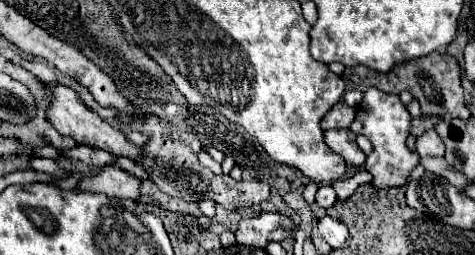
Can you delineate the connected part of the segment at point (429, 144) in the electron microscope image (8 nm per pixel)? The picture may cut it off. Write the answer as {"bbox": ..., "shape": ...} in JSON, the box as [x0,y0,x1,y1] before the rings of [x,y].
{"bbox":[416,129,444,157],"shape":[[[428,129],[416,139],[416,153],[420,157],[426,157],[426,155],[442,157],[444,155],[444,143],[440,141],[436,129]]]}

